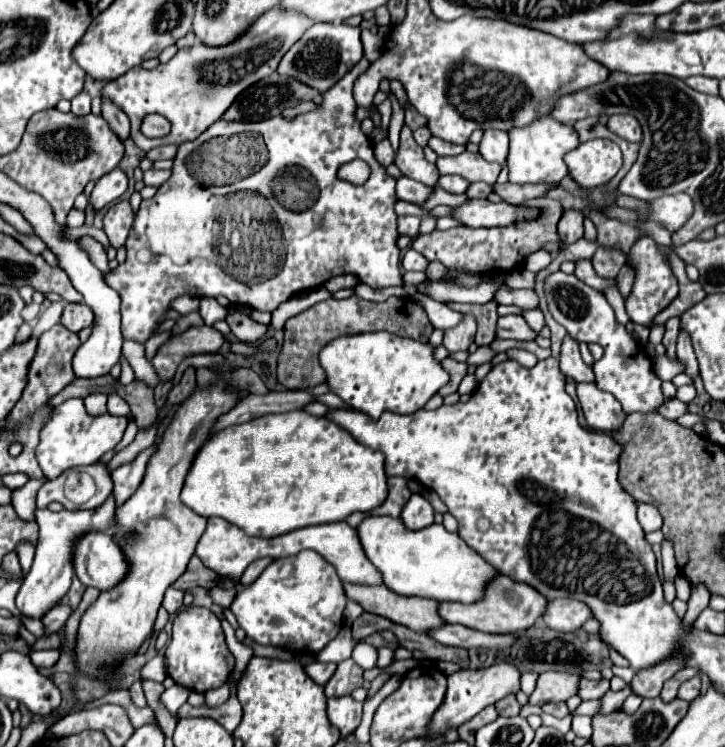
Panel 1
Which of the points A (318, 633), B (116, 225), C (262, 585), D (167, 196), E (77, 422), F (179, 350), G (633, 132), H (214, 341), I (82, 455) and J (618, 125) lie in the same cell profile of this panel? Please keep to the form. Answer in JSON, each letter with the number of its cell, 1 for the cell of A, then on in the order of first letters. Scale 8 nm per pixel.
{"A":1,"B":2,"C":1,"D":3,"E":4,"F":5,"G":6,"H":5,"I":4,"J":6}

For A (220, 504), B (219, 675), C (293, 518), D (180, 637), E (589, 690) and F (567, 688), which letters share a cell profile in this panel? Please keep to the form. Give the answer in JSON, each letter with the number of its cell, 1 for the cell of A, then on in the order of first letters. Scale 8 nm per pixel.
{"A":1,"B":2,"C":1,"D":2,"E":3,"F":4}

